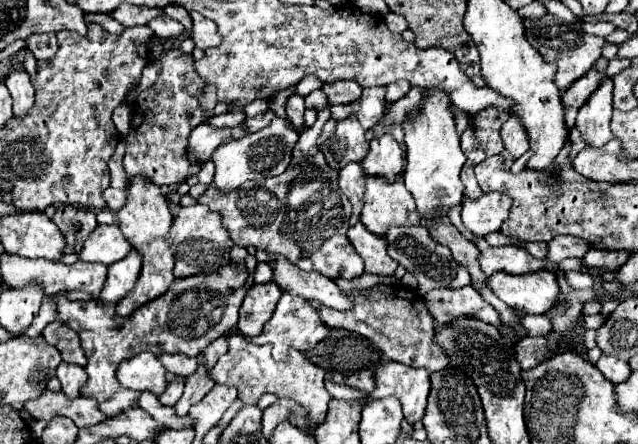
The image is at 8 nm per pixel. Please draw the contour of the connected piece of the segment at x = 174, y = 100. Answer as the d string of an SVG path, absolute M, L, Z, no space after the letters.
M179 47L165 51L161 55L161 71L159 71L155 85L141 91L133 103L133 109L131 109L131 129L125 135L127 151L123 157L123 167L125 167L127 179L131 179L135 175L145 175L147 179L151 179L157 185L179 185L187 177L199 173L201 163L193 163L185 157L187 155L187 137L191 135L191 131L197 125L207 121L207 113L213 111L215 105L217 105L215 89L207 87L205 81L197 75L197 71L193 67L193 55L183 53Z

